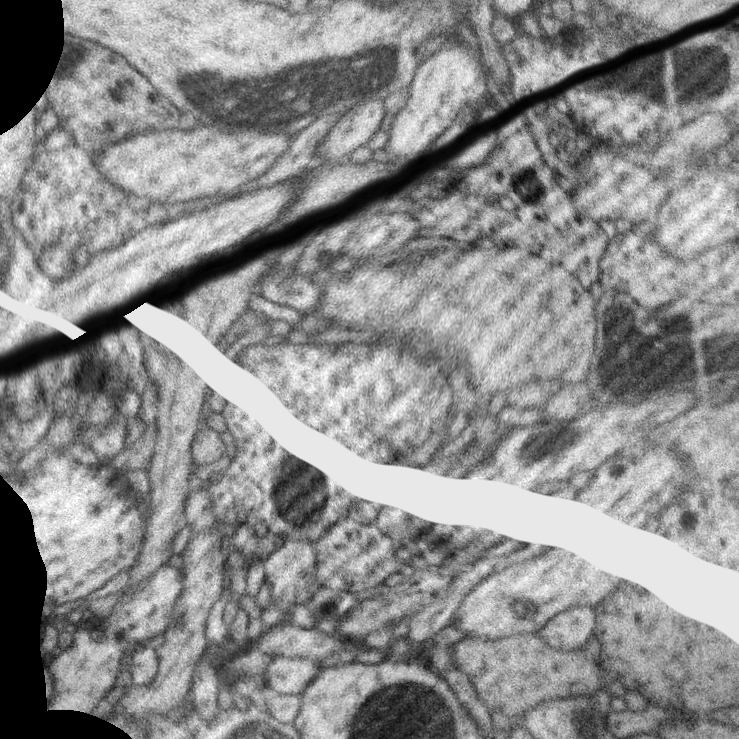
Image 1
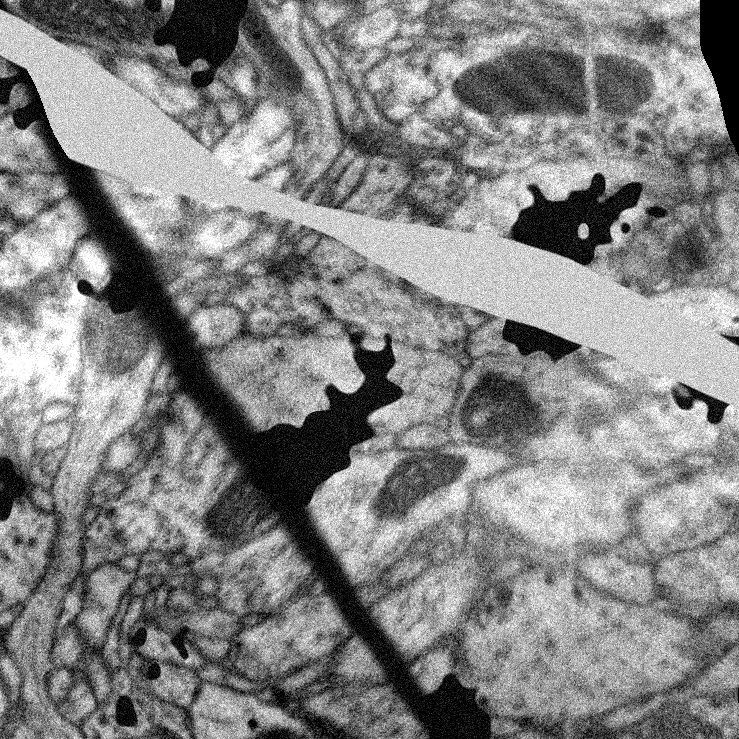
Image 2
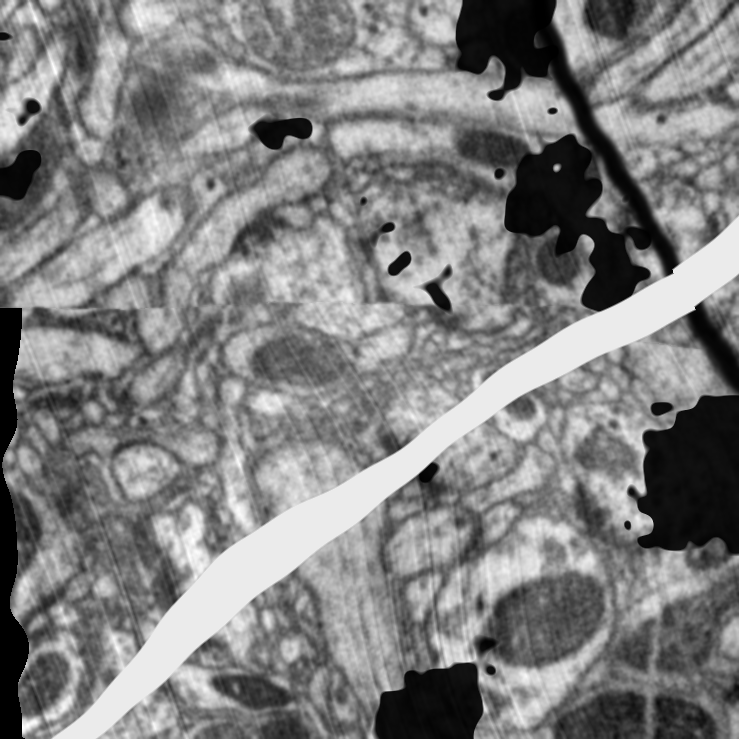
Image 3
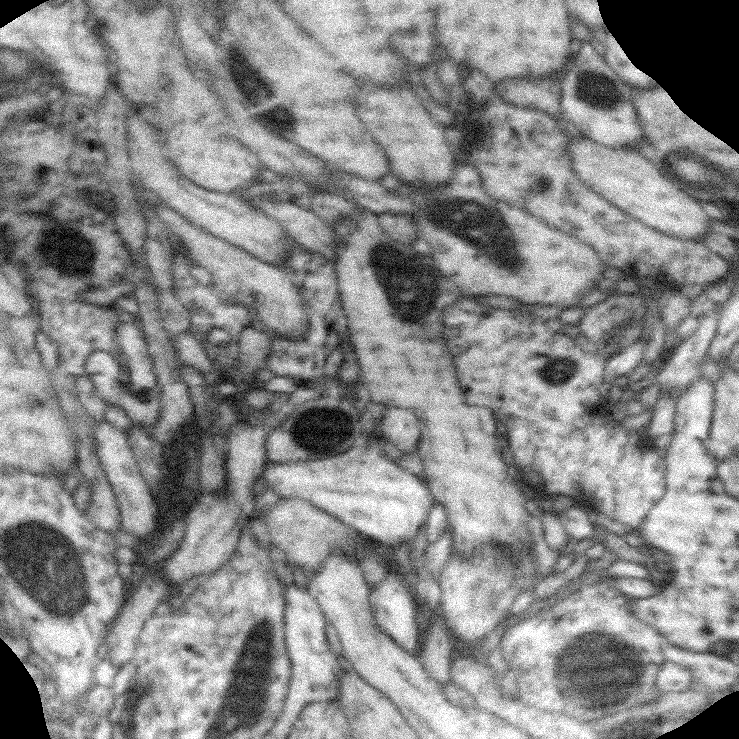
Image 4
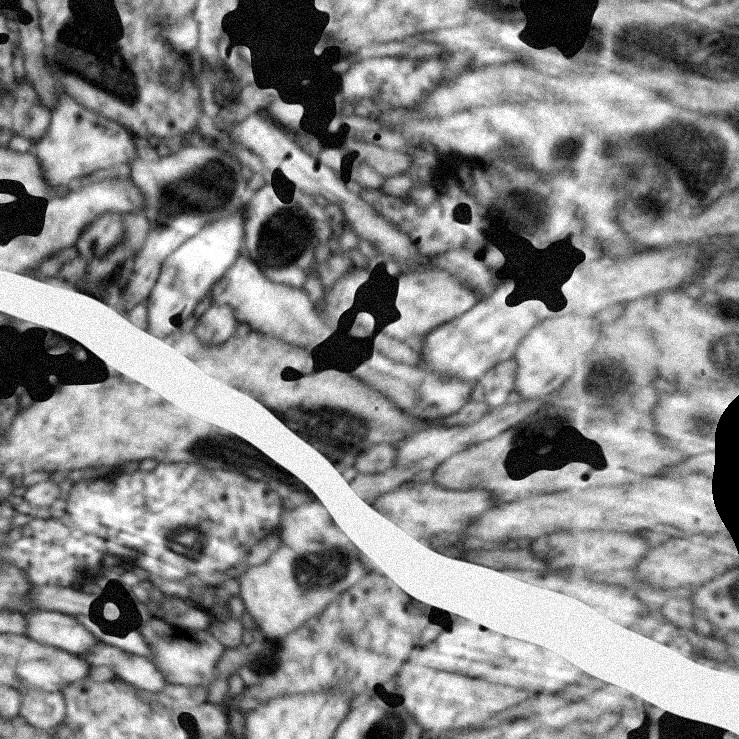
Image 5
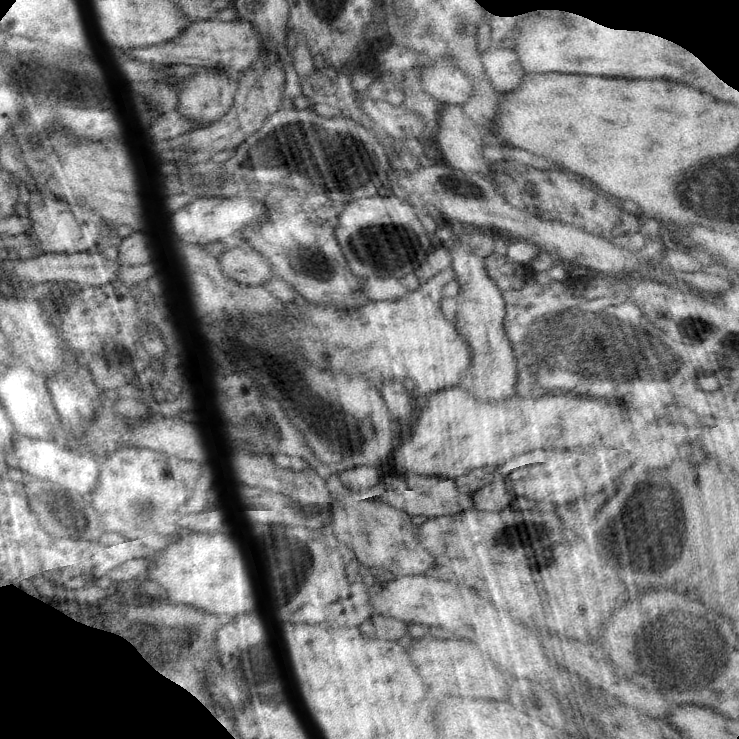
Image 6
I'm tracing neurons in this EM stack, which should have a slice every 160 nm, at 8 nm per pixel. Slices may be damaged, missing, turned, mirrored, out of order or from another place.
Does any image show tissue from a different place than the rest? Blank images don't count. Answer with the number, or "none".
3

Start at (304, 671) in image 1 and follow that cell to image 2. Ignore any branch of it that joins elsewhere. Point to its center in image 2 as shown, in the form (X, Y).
(175, 686)

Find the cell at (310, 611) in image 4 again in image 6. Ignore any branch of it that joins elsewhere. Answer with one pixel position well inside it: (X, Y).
(234, 46)

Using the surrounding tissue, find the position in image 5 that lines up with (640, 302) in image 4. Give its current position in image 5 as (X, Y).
(235, 637)

